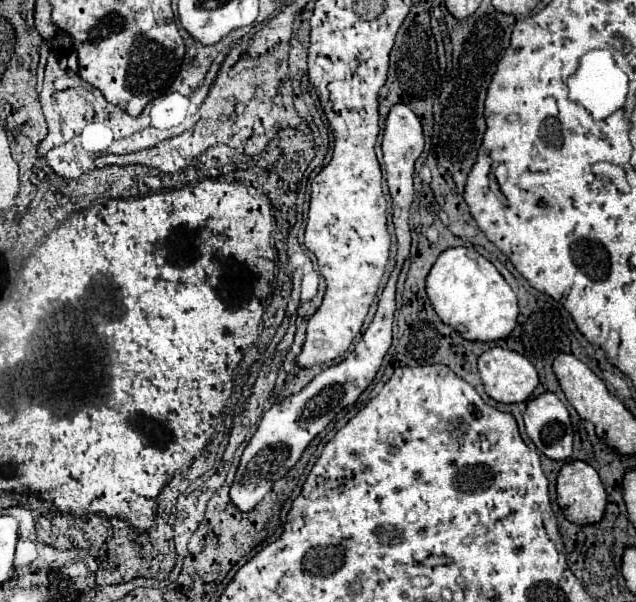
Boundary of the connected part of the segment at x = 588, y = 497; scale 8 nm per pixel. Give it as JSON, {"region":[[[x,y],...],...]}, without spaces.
{"region":[[[564,464],[558,474],[556,492],[566,520],[574,524],[594,524],[602,520],[606,508],[606,492],[598,472],[590,464]]]}

